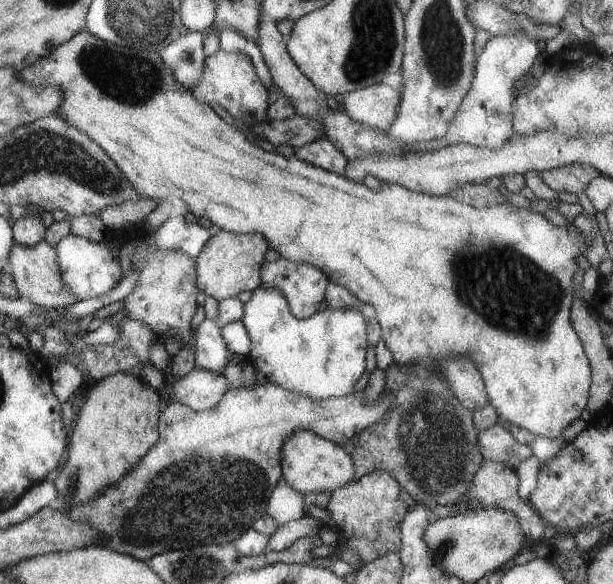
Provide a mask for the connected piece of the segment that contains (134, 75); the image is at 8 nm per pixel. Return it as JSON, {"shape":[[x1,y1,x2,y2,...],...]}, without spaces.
{"shape":[[78,30,72,38,68,38,66,42,51,49,50,54,38,58,28,68,24,68,18,74,18,80,22,80,28,86,58,86,62,92,62,100,60,100,58,110,52,114,64,120,68,126,76,128,78,132,86,134,92,142,96,142,100,150,110,157,140,199,150,198,160,203,160,200,168,196,178,196,182,198,182,202,188,204,189,217,192,219,197,220,205,216,206,220,210,220,211,224,215,224,220,229,235,233,262,234,269,248,278,252,280,258,318,268,328,282,343,286,356,298,356,301,372,306,375,321,381,330,381,340,392,355,392,363,408,368,416,366,418,357,430,357,433,361,437,361,450,356,452,350,458,356,466,354,464,358,469,358,474,368,478,370,488,403,495,407,500,421,506,420,511,425,528,430,535,437,558,437,560,432,568,424,574,422,580,416,580,412,585,409,590,386,590,369,582,344,570,326,569,312,572,296,575,293,572,289,572,276,576,268,584,265,586,246,590,240,582,232,578,232,571,223,565,227,554,226,542,214,516,207,509,202,490,204,486,208,472,208,468,204,454,200,448,194,429,195,408,190,397,184,386,184,386,182,379,182,376,190,370,190,364,183,352,182,342,175,322,170,297,158,284,158,280,154,264,151,257,145,250,144,236,127,226,124,212,111,210,105,198,102,189,90,186,90,182,84,178,84,170,68,164,66,164,62,160,60,156,52,120,48,84,30]]}

